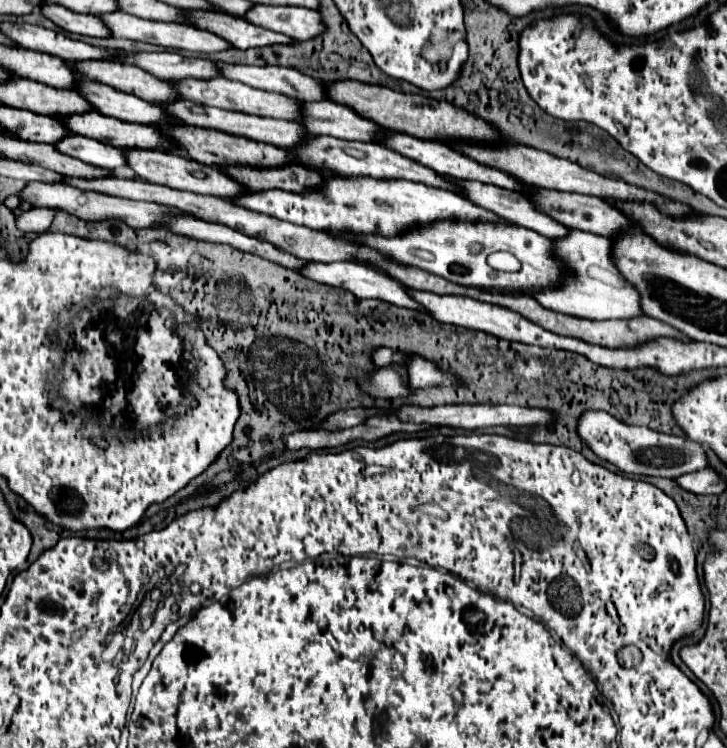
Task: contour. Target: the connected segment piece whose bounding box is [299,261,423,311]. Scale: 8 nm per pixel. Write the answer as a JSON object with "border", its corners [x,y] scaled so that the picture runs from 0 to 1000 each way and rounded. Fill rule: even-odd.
{"border":[[[425,349],[422,354],[417,354],[414,360],[411,360],[411,365],[417,368],[417,370],[422,370],[422,373],[431,373],[431,376],[436,376],[436,378],[447,378],[447,381],[455,381],[455,384],[466,384],[466,386],[477,386],[477,389],[483,389],[488,397],[494,397],[494,400],[527,400],[527,402],[538,402],[538,405],[543,405],[543,408],[554,408],[554,410],[563,410],[563,413],[576,413],[576,416],[582,416],[579,410],[576,410],[576,405],[571,405],[571,402],[565,402],[565,397],[557,392],[557,384],[546,376],[546,373],[541,373],[541,370],[527,370],[524,365],[516,365],[516,362],[510,362],[510,360],[502,360],[502,357],[497,357],[497,354],[488,354],[488,352],[442,352],[442,349]]]}

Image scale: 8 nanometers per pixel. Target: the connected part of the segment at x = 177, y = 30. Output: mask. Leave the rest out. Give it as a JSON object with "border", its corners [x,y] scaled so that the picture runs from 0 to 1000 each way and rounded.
{"border":[[[158,15],[158,17],[142,17],[139,28],[144,31],[144,36],[153,41],[155,49],[172,49],[172,52],[183,52],[183,55],[202,55],[210,60],[221,60],[221,63],[232,63],[232,66],[257,66],[257,68],[268,68],[268,71],[296,71],[296,68],[307,68],[315,66],[318,60],[312,55],[307,55],[304,49],[279,41],[279,39],[268,39],[263,33],[246,33],[246,31],[232,31],[232,28],[205,28],[205,25],[191,25],[186,20],[169,17],[169,15]]]}

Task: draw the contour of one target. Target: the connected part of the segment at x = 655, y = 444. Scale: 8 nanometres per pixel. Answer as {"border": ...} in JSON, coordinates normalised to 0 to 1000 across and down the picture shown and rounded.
{"border":[[[802,549],[794,566],[794,582],[799,590],[827,614],[846,622],[862,635],[890,635],[890,638],[920,638],[928,640],[939,632],[961,630],[972,624],[970,603],[948,587],[923,584],[904,579],[893,571],[862,568],[835,549]]]}

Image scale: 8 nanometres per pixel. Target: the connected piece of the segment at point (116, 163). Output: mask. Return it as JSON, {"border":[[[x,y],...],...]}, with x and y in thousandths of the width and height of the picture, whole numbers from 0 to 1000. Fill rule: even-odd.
{"border":[[[92,180],[76,191],[76,199],[95,207],[95,210],[111,213],[122,221],[131,221],[131,223],[142,223],[142,226],[169,223],[169,207],[164,205],[161,197],[136,191],[122,183]]]}

